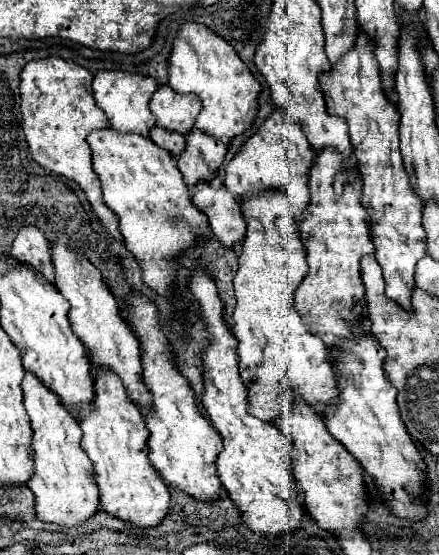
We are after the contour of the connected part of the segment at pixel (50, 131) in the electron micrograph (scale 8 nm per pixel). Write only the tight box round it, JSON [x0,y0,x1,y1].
[20,58,124,242]

